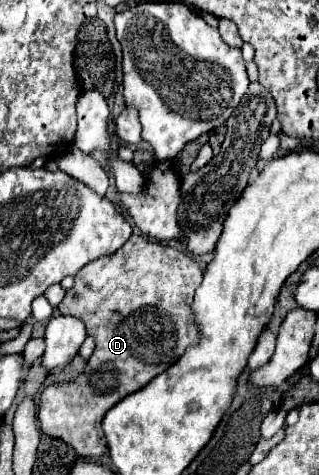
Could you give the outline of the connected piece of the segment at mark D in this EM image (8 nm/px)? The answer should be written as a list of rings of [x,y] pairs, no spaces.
[[[132,235],[126,245],[122,245],[114,255],[102,257],[90,265],[86,265],[76,277],[74,287],[66,291],[66,297],[58,305],[62,315],[78,317],[90,337],[96,339],[96,349],[88,359],[84,373],[72,381],[62,385],[48,385],[40,397],[38,421],[40,429],[56,439],[66,441],[76,449],[80,457],[98,459],[108,453],[106,437],[102,431],[104,413],[108,413],[118,401],[126,395],[148,385],[156,375],[164,373],[170,365],[174,365],[182,353],[198,343],[198,327],[192,315],[192,297],[198,285],[202,283],[202,271],[198,263],[182,251],[166,247],[158,241],[152,241],[142,235]]]

